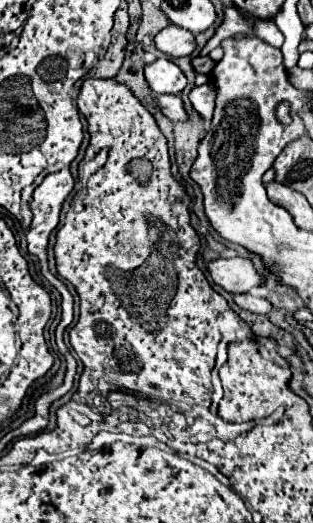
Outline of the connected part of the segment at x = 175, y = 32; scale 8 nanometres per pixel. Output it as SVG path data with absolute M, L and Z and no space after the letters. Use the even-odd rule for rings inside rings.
M167 25L155 35L155 45L169 57L185 57L193 53L195 37L187 29L181 29L177 25Z

